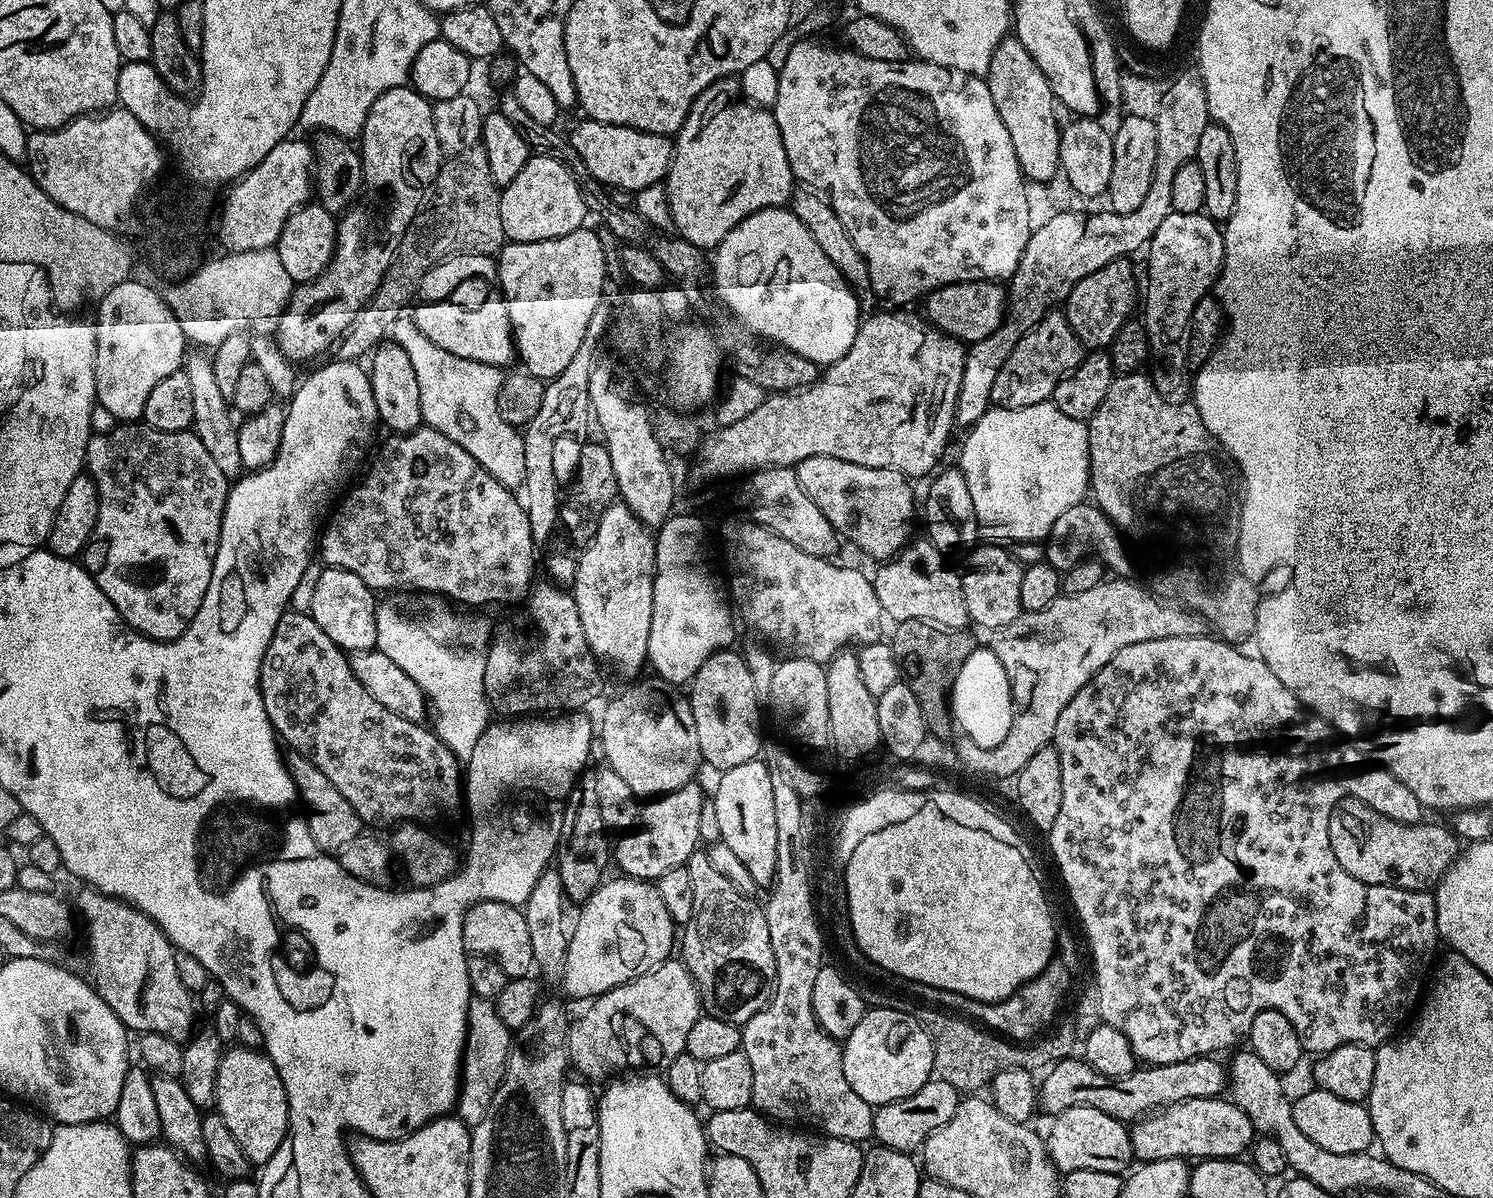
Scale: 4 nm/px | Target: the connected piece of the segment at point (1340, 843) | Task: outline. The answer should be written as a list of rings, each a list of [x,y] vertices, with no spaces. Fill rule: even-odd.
[[[1343,796],[1336,802],[1330,814],[1330,850],[1334,850],[1338,866],[1342,866],[1346,874],[1358,878],[1364,884],[1405,888],[1411,892],[1428,892],[1435,889],[1462,851],[1462,841],[1451,827],[1444,825],[1443,828],[1440,824],[1428,823],[1399,824],[1394,822],[1394,818],[1386,818],[1386,814],[1378,814],[1378,810],[1357,800],[1355,796]]]

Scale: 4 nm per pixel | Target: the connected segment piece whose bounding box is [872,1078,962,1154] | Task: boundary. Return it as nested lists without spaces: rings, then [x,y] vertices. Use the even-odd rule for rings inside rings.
[[[939,1078],[928,1080],[922,1086],[922,1090],[910,1094],[910,1098],[881,1104],[873,1111],[873,1137],[885,1148],[893,1148],[909,1154],[915,1153],[915,1148],[916,1151],[923,1149],[926,1138],[934,1134],[938,1126],[946,1126],[946,1122],[954,1118],[954,1110],[958,1110],[961,1099],[962,1093],[954,1086],[950,1086],[950,1082]]]

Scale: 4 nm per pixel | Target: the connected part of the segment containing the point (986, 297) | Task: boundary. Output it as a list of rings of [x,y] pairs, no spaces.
[[[971,280],[935,288],[923,301],[923,315],[928,323],[971,346],[982,338],[990,338],[1002,326],[1008,310],[1008,293],[1003,283],[994,280]]]

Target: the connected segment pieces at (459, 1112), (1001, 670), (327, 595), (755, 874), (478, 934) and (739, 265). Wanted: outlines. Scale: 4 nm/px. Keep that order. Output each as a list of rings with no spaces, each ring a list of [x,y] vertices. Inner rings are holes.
[[[472,999],[468,1007],[468,1033],[464,1042],[460,1095],[456,1098],[454,1109],[455,1115],[465,1124],[474,1126],[486,1118],[486,1110],[490,1110],[490,1102],[494,1102],[494,1094],[498,1094],[498,1086],[504,1077],[513,1035],[513,1029],[508,1028],[502,1018],[498,1018],[493,1001]]]
[[[978,646],[963,662],[949,693],[950,714],[973,745],[993,749],[1006,738],[1013,725],[1015,704],[1005,667],[990,646]]]
[[[325,567],[318,578],[318,586],[314,589],[314,598],[310,601],[310,614],[326,638],[334,642],[345,653],[351,654],[358,650],[370,650],[376,647],[378,638],[378,607],[377,593],[358,578],[358,574],[350,574],[345,568]]]
[[[757,758],[721,771],[718,776],[720,781],[716,784],[716,797],[711,797],[710,803],[718,814],[722,843],[738,854],[757,886],[768,886],[776,879],[778,826],[774,822],[773,773],[768,772],[762,761]]]
[[[504,898],[483,900],[468,909],[462,926],[464,950],[473,956],[490,958],[498,962],[498,966],[502,966],[502,970],[509,978],[524,978],[534,968],[532,962],[534,950],[530,947],[530,930],[526,926],[523,911],[515,903],[507,904],[506,900]]]
[[[791,207],[758,210],[750,214],[750,218],[742,218],[742,222],[722,238],[710,263],[715,295],[720,295],[725,304],[721,305],[757,337],[786,350],[794,350],[794,354],[802,354],[802,358],[810,358],[810,362],[821,366],[838,362],[838,358],[854,346],[862,319],[860,298],[842,278],[838,266],[834,266],[818,242],[814,242],[814,234],[798,222]]]

